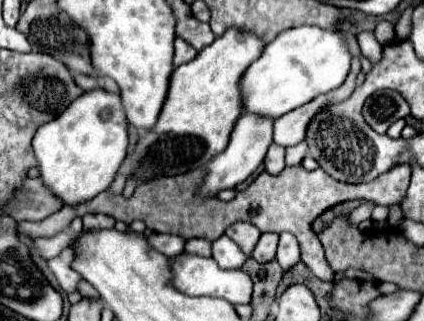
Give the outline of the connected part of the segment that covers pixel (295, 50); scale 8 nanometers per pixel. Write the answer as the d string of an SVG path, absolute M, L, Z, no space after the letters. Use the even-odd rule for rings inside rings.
M294 27L282 31L266 45L262 55L244 71L240 79L240 95L244 113L278 119L296 107L306 105L314 97L340 87L350 71L350 53L340 31L320 27Z

